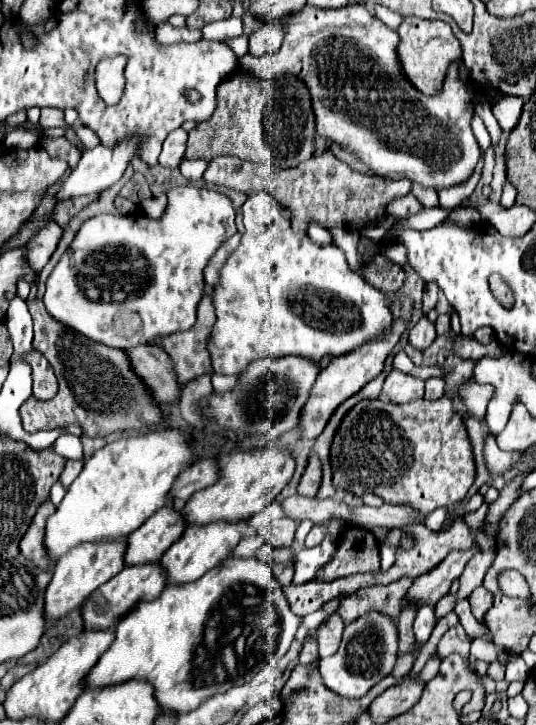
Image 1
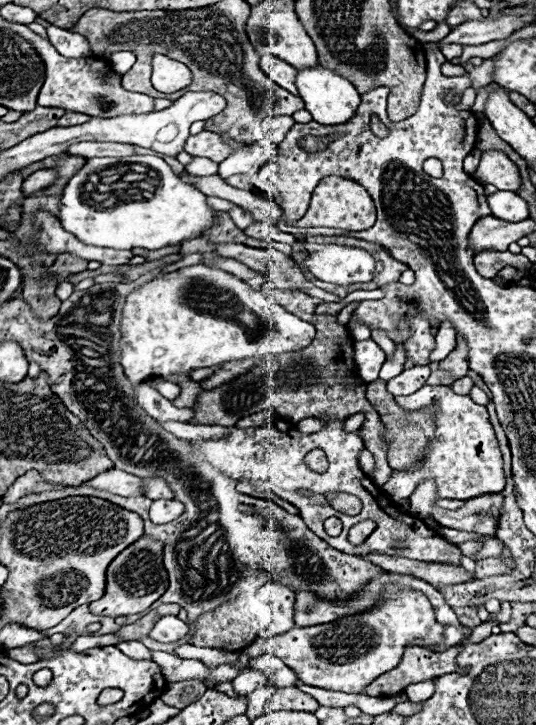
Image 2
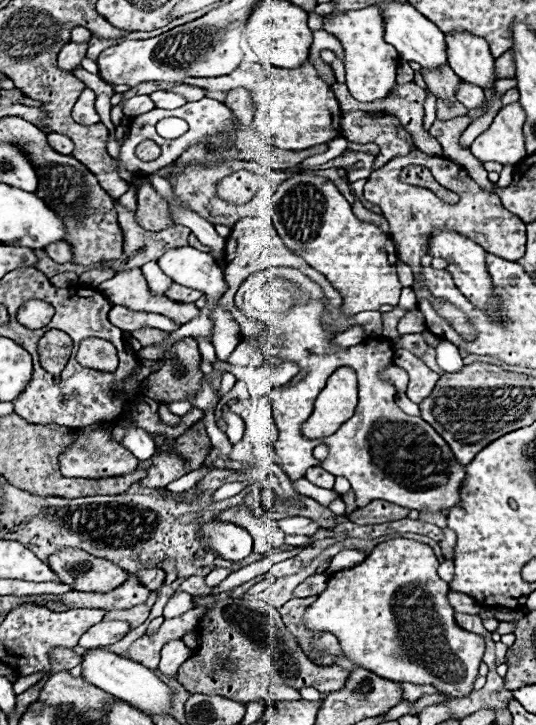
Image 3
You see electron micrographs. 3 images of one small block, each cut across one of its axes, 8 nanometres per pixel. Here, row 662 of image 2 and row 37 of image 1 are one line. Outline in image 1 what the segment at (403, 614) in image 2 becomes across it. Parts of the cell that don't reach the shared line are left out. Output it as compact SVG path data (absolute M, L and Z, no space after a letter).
M306 4L304 10L288 16L280 26L286 30L280 52L260 57L248 53L238 61L243 71L256 78L277 81L288 74L300 78L312 94L316 132L320 136L328 136L338 146L348 148L370 170L384 178L408 178L412 182L418 182L420 186L440 190L464 184L472 176L474 166L480 158L480 146L470 128L470 120L474 116L474 92L470 88L468 70L462 62L450 64L440 94L424 96L400 72L400 62L396 54L398 34L382 24L364 4L348 4L338 10L322 10Z

